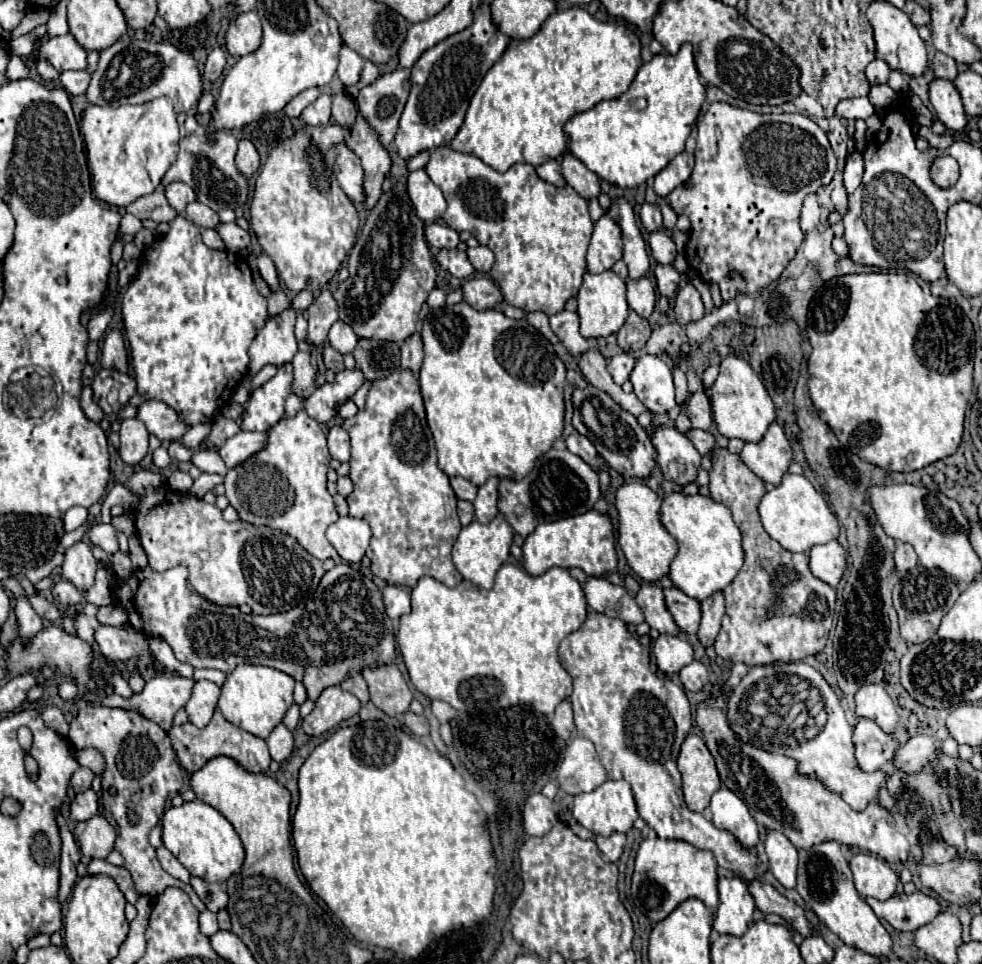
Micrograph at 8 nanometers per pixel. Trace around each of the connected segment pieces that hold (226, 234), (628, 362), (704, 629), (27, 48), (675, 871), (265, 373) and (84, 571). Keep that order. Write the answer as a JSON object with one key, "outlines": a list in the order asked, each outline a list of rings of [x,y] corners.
{"outlines":[[[[236,222],[220,224],[218,234],[224,240],[226,250],[230,250],[230,252],[240,252],[240,250],[250,246],[250,234],[246,230],[242,230]]],[[[618,354],[618,356],[608,360],[608,370],[610,370],[610,374],[612,374],[616,384],[622,386],[628,380],[628,376],[630,376],[630,372],[634,368],[634,362],[636,360],[630,354]]],[[[718,592],[712,598],[702,602],[702,622],[700,622],[700,630],[698,630],[698,640],[704,648],[714,646],[714,640],[720,632],[722,616],[724,616],[724,596],[722,596],[722,592]]],[[[44,24],[44,26],[38,26],[36,30],[32,30],[30,34],[26,34],[26,36],[20,36],[20,38],[16,38],[16,40],[10,40],[10,44],[12,44],[12,52],[16,54],[16,56],[24,56],[24,58],[28,58],[28,54],[32,52],[32,48],[34,48],[34,42],[38,40],[38,38],[42,38],[48,34],[48,26]]],[[[644,840],[636,854],[636,868],[632,876],[632,900],[652,922],[664,920],[678,904],[688,898],[702,900],[710,910],[718,906],[718,876],[716,860],[708,850],[694,848],[684,840]]],[[[266,365],[263,367],[256,375],[252,378],[252,391],[256,388],[259,388],[264,384],[264,382],[267,382],[270,378],[274,376],[277,372],[277,367],[273,365]]],[[[76,542],[66,550],[62,574],[68,582],[72,582],[80,592],[86,592],[94,584],[94,574],[98,570],[98,562],[94,560],[88,542]]]]}

